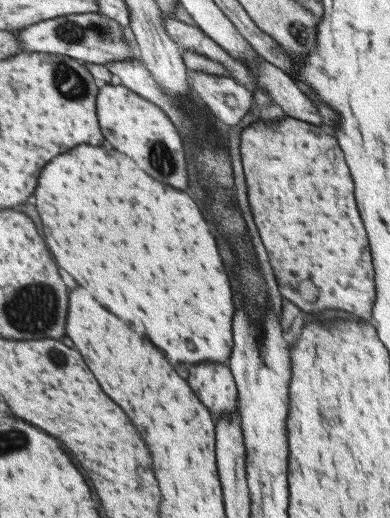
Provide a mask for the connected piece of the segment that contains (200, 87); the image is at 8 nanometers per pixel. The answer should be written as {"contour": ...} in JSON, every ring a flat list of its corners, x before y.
{"contour":[[188,70,187,86,206,104,210,114,224,125,231,126,248,113,254,103,252,94,235,79,224,75,208,75]]}

